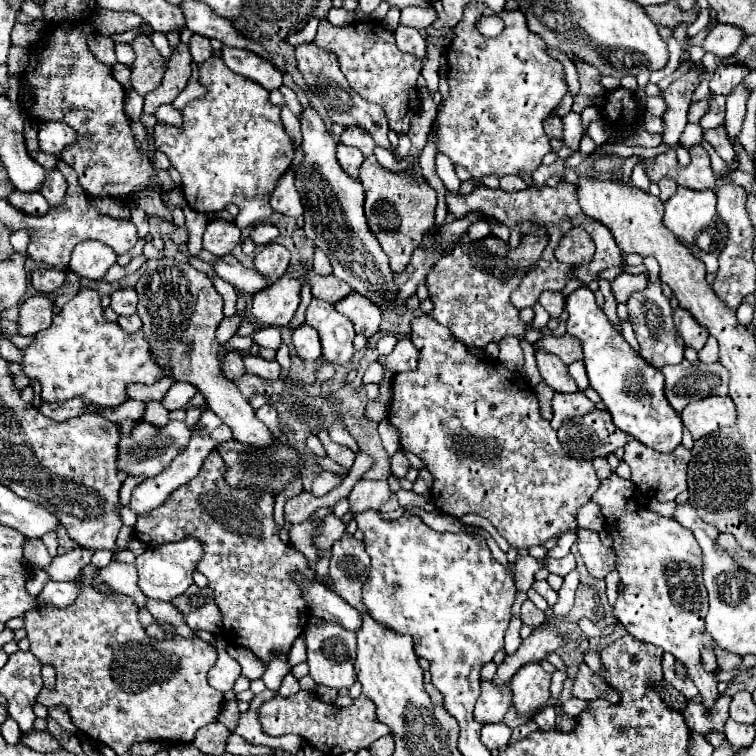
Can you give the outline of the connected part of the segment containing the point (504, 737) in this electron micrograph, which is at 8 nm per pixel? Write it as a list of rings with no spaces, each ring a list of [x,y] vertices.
[[[502,722],[498,724],[484,724],[482,726],[482,744],[488,748],[488,750],[498,750],[502,746],[508,744],[510,740],[510,728]]]

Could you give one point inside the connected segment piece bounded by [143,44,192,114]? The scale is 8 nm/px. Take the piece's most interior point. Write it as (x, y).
(179, 70)

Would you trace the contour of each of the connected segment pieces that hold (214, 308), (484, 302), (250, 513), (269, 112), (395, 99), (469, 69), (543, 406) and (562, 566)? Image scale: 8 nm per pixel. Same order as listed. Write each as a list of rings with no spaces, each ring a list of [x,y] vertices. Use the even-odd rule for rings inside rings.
[[[172,258],[148,260],[146,266],[146,272],[136,284],[140,298],[138,316],[142,318],[142,332],[152,348],[152,358],[164,368],[164,376],[174,382],[192,384],[204,396],[206,406],[232,428],[236,440],[258,448],[270,444],[272,432],[254,416],[248,400],[220,370],[216,328],[224,314],[222,296],[216,292],[212,280],[188,262],[176,262]]]
[[[540,226],[524,234],[516,248],[508,248],[508,244],[496,236],[460,242],[426,278],[430,300],[434,302],[430,316],[472,348],[484,348],[488,342],[500,342],[506,336],[522,338],[526,334],[526,324],[520,320],[518,308],[512,306],[510,292],[516,290],[520,280],[540,262],[546,244],[548,232]]]
[[[212,450],[198,476],[172,492],[160,508],[138,518],[134,536],[146,544],[146,548],[174,542],[184,536],[198,538],[204,546],[204,558],[198,564],[198,572],[208,578],[208,584],[214,590],[216,606],[222,612],[224,638],[234,646],[252,650],[268,664],[274,656],[286,654],[294,640],[304,632],[304,598],[290,574],[300,570],[312,580],[316,578],[316,572],[298,550],[280,542],[278,528],[272,520],[272,496],[264,494],[262,500],[256,502],[248,490],[228,486],[222,480],[222,474],[224,462],[218,452]]]
[[[218,56],[198,64],[198,82],[206,88],[206,96],[184,106],[182,128],[156,124],[154,140],[180,172],[182,192],[192,210],[216,214],[226,204],[236,204],[240,208],[236,226],[246,230],[274,214],[270,196],[290,168],[296,148],[284,130],[280,106],[268,102],[266,88],[228,70]]]
[[[322,20],[318,26],[318,34],[314,44],[320,48],[328,48],[328,52],[336,54],[344,76],[350,86],[368,102],[376,102],[386,112],[388,124],[394,132],[408,132],[410,120],[418,114],[418,90],[416,78],[420,76],[422,62],[410,54],[404,54],[396,48],[394,34],[384,26],[370,26],[352,22],[348,26],[332,26],[328,20]]]
[[[472,2],[464,8],[464,16],[454,28],[454,40],[446,50],[450,96],[438,106],[436,146],[452,160],[452,164],[458,164],[460,160],[476,180],[486,174],[496,174],[498,178],[506,174],[516,174],[520,178],[532,176],[532,172],[542,164],[542,158],[550,152],[550,140],[544,134],[544,120],[556,110],[562,96],[568,92],[564,66],[546,52],[544,40],[528,30],[526,18],[520,10],[504,10],[498,14],[504,20],[504,30],[496,38],[484,38],[474,28],[478,16],[492,16],[492,12],[480,2]]]
[[[540,382],[538,386],[533,388],[534,394],[538,398],[540,404],[540,414],[548,421],[551,421],[553,414],[551,408],[551,400],[555,394],[555,390],[552,390],[545,382]]]
[[[570,552],[568,556],[564,556],[564,558],[560,558],[560,560],[554,560],[554,558],[542,558],[540,562],[546,562],[546,570],[548,572],[552,572],[552,574],[558,574],[558,576],[566,576],[570,570],[574,570],[576,568],[576,560],[574,560],[574,554]]]

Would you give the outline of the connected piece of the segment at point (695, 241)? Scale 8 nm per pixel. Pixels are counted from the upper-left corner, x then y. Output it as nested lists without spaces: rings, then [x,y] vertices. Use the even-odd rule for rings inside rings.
[[[678,186],[676,194],[664,202],[664,226],[676,234],[676,238],[688,246],[692,256],[706,264],[708,272],[716,272],[718,268],[718,254],[726,244],[726,226],[716,214],[716,194],[712,190],[690,190]]]

